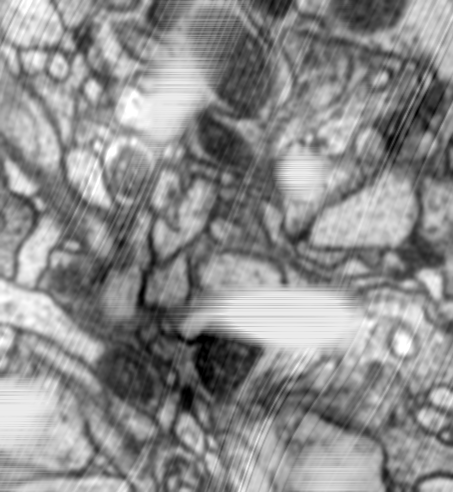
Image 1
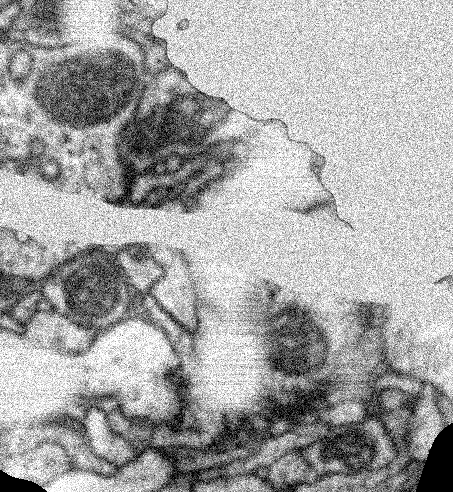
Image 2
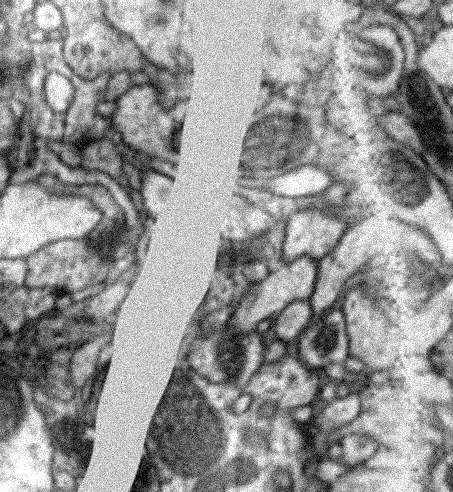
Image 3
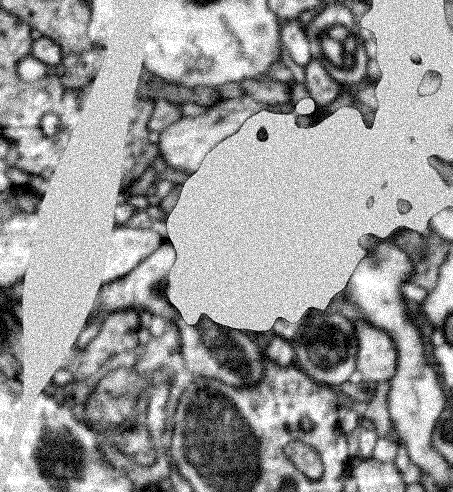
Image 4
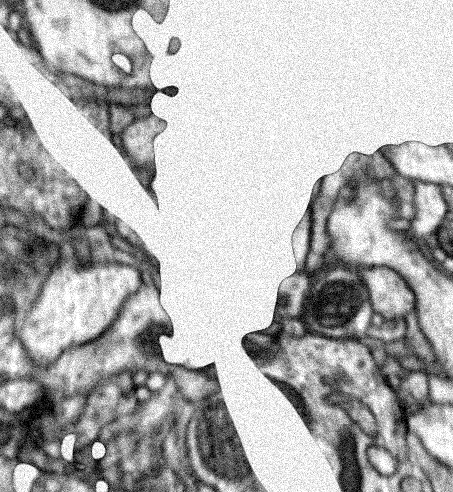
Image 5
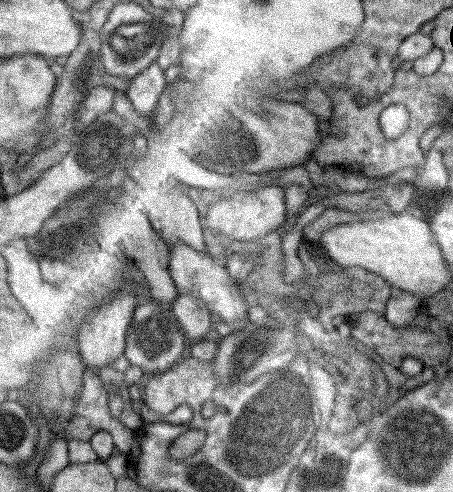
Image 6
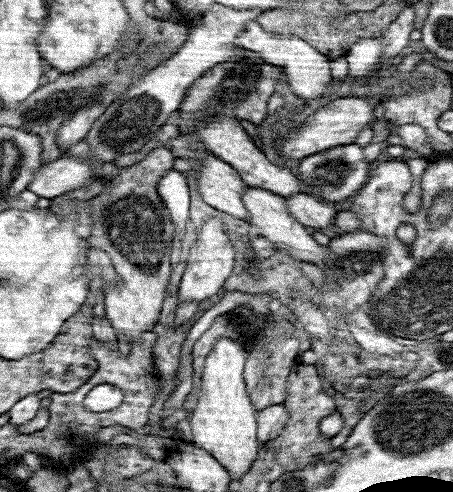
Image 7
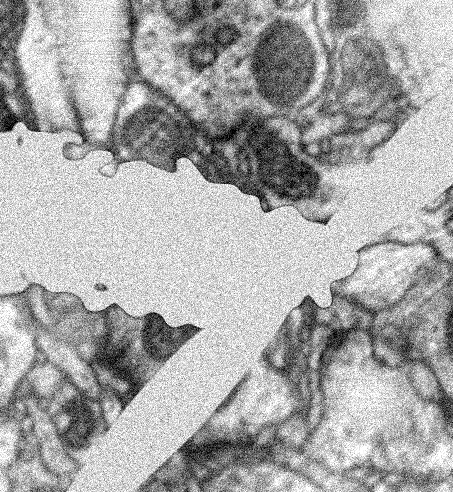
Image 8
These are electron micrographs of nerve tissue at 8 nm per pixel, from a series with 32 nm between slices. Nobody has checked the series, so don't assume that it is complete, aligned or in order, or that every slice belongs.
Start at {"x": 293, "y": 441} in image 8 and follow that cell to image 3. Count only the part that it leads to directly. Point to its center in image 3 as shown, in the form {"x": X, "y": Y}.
{"x": 116, "y": 84}

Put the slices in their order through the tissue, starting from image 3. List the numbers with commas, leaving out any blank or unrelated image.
3, 7, 6, 1, 4, 5, 2, 8

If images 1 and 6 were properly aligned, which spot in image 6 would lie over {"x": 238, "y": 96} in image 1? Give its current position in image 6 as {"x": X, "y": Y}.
{"x": 276, "y": 387}

